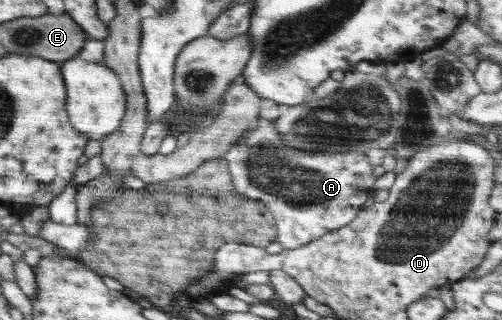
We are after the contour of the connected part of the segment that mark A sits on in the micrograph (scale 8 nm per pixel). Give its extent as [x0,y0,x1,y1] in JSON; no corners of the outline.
[224,119,377,250]

